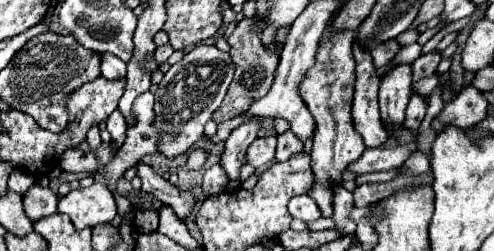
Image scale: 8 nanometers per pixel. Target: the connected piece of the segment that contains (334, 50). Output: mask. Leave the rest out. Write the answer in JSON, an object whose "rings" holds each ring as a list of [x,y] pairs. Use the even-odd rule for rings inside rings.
{"rings":[[[333,17],[327,23],[325,33],[321,35],[315,65],[305,73],[305,79],[299,83],[299,95],[315,119],[311,151],[311,169],[315,175],[315,183],[307,191],[307,195],[315,199],[323,217],[333,215],[333,187],[343,183],[341,175],[365,151],[361,135],[355,133],[351,121],[351,101],[355,85],[355,59],[351,53],[351,45],[355,31],[331,31],[331,23]]]}

